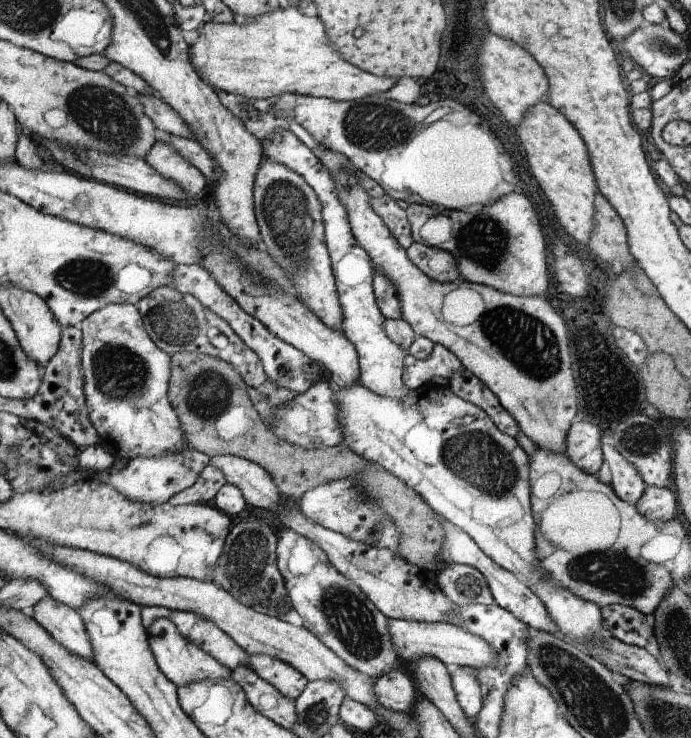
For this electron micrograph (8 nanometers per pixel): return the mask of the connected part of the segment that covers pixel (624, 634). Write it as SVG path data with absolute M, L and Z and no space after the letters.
M623 604L603 606L601 612L604 614L603 625L611 636L639 647L648 644L648 638L654 632L652 619L649 616Z

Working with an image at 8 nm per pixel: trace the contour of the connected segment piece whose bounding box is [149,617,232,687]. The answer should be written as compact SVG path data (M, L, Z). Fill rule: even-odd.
M164 617L154 619L149 625L149 644L156 657L158 668L178 687L192 681L219 681L232 676L229 668L220 664L196 643L188 640L178 630L173 620Z

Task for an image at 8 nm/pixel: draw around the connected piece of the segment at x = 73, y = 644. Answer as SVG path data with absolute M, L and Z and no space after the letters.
M48 595L37 602L30 613L54 640L63 644L70 652L93 662L93 645L90 644L84 622L77 610Z

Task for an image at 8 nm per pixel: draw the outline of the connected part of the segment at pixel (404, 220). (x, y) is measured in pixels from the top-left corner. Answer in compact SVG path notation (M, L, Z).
M386 194L382 197L371 198L370 202L371 207L382 216L399 243L408 250L414 241L408 213Z

